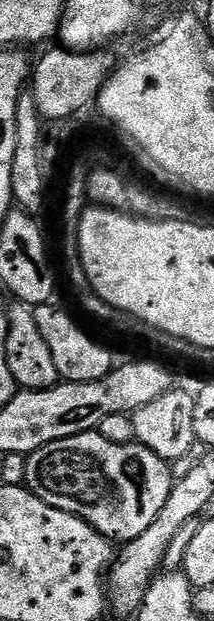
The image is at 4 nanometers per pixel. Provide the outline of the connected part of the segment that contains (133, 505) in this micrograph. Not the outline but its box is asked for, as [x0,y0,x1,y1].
[24,432,175,544]

